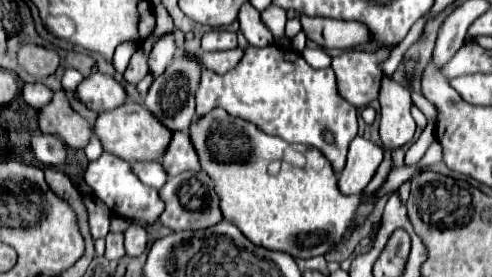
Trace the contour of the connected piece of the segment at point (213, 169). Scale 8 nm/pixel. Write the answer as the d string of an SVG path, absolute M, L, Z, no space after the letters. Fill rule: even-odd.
M215 109L191 125L191 139L203 169L215 179L223 217L265 249L309 259L339 245L345 231L359 227L357 207L365 195L339 193L339 177L319 149L289 145L279 137L261 133L253 123L229 117Z

